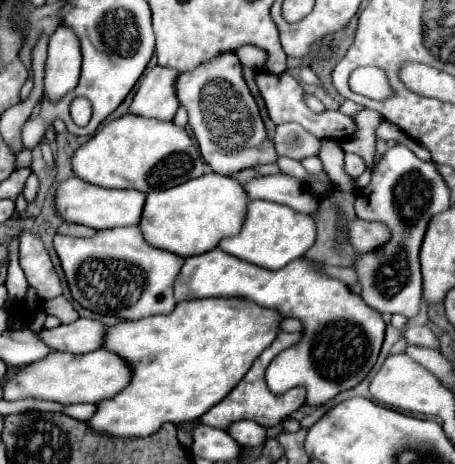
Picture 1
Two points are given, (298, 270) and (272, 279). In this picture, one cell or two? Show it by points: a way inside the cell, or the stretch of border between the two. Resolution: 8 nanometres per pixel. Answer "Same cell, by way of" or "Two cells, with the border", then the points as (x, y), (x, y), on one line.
Same cell, by way of (285, 276)

